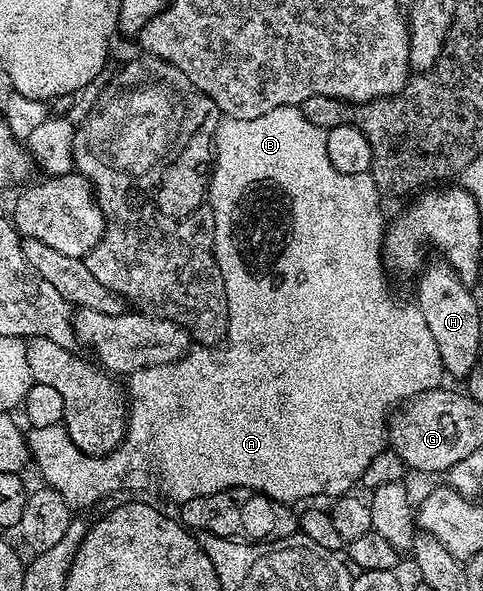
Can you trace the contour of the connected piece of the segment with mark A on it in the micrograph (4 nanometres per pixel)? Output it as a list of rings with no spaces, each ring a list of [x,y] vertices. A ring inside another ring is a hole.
[[[303,144],[303,152],[295,152],[295,160],[287,160],[287,176],[279,176],[279,168],[271,168],[271,176],[255,176],[255,184],[239,184],[239,194],[235,194],[233,190],[209,190],[209,203],[211,213],[213,214],[213,222],[215,223],[215,260],[219,263],[221,278],[225,282],[225,294],[227,295],[227,305],[229,306],[229,322],[227,323],[227,334],[225,337],[225,343],[228,344],[228,348],[221,351],[212,351],[209,349],[212,347],[201,344],[192,347],[178,361],[155,364],[153,367],[145,367],[130,373],[127,378],[129,380],[127,394],[130,400],[130,406],[128,409],[128,425],[123,447],[120,446],[105,456],[99,456],[99,464],[95,464],[95,468],[99,468],[99,472],[95,472],[95,476],[99,476],[99,484],[95,484],[95,476],[91,476],[91,484],[87,484],[87,488],[79,488],[79,484],[75,484],[75,480],[79,480],[79,456],[84,453],[77,447],[75,450],[75,460],[71,460],[71,464],[63,464],[63,468],[71,468],[71,472],[75,472],[75,476],[71,476],[71,488],[67,488],[67,484],[63,484],[63,492],[60,496],[66,504],[69,505],[71,502],[71,496],[75,496],[75,500],[83,500],[83,496],[87,496],[87,500],[92,500],[95,505],[98,505],[103,501],[103,498],[115,492],[121,490],[143,490],[152,484],[154,478],[161,482],[166,494],[177,499],[177,502],[185,502],[201,496],[211,496],[213,493],[227,491],[236,486],[244,490],[250,490],[255,494],[262,494],[270,500],[276,500],[288,506],[295,506],[298,500],[307,500],[310,496],[321,495],[322,492],[335,492],[334,494],[350,493],[354,489],[351,487],[358,480],[362,481],[366,477],[367,468],[373,462],[373,458],[377,458],[377,454],[384,451],[389,413],[392,409],[410,400],[412,396],[420,396],[422,392],[427,392],[430,388],[438,388],[444,383],[443,366],[445,367],[445,356],[439,350],[433,335],[430,334],[425,318],[419,313],[417,307],[411,304],[410,306],[407,304],[398,304],[391,297],[390,290],[387,289],[387,276],[383,273],[383,264],[385,268],[385,257],[383,254],[385,219],[383,220],[383,212],[379,209],[379,195],[381,195],[381,189],[376,184],[374,175],[366,172],[362,172],[361,174],[341,174],[341,170],[337,170],[333,166],[333,162],[329,162],[329,154],[327,152],[311,152],[311,144]]]

